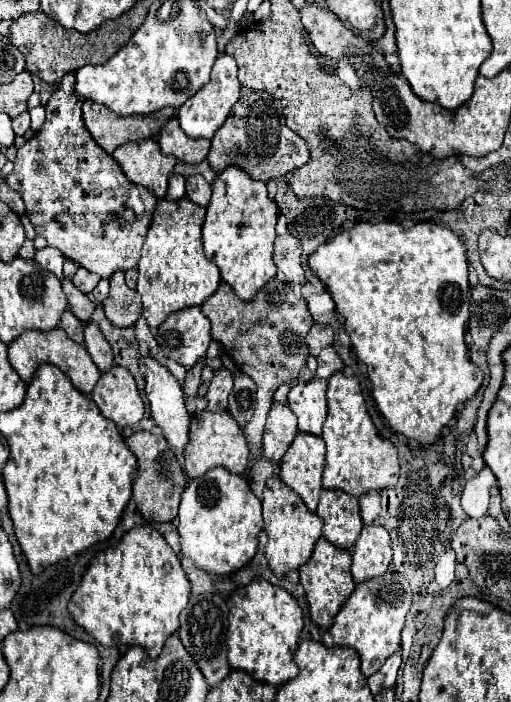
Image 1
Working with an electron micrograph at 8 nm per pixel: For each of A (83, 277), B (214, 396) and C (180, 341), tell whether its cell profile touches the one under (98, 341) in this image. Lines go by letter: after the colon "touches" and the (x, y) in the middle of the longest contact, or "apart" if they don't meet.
A: apart
B: apart
C: apart

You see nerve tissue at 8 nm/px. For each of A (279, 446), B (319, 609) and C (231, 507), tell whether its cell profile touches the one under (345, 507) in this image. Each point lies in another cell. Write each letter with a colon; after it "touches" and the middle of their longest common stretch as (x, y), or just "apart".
A: apart
B: touches (335, 545)
C: apart

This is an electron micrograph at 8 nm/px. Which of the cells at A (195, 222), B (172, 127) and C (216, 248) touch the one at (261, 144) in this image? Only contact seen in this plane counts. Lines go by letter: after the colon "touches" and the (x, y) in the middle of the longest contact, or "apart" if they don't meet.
A: apart
B: touches (209, 150)
C: touches (242, 170)

